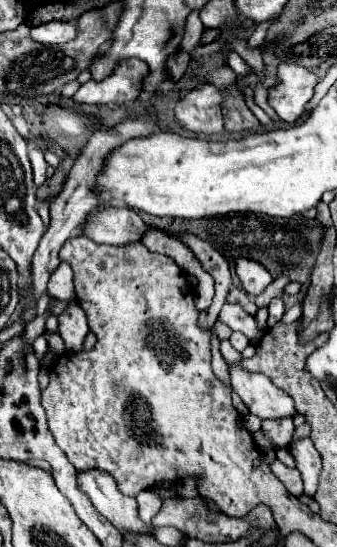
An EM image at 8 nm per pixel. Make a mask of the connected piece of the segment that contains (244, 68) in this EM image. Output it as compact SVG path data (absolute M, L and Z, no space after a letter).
M230 52L230 54L228 54L226 64L228 64L228 66L230 66L238 76L244 76L244 74L248 72L248 64L246 64L246 62L236 54L236 52Z

